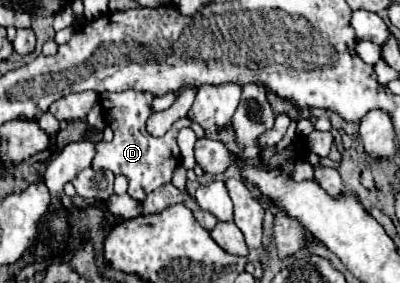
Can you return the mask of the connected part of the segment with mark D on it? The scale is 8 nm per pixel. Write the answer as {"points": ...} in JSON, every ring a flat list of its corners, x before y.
{"points":[[124,90,124,92,110,92,110,94,100,94,100,104,104,108,104,120,114,132,114,140,110,144,96,144,96,154,92,160,94,170,110,170,114,174,122,174,128,178,128,194,142,202,152,190,160,188,162,184,168,184,174,172,174,166,180,164,180,148,176,144,176,134,182,126,192,126,198,138,204,136,202,126,190,122,188,118,180,118,178,122,172,124,172,128,160,136,154,138,146,132,146,120,152,114,150,102,154,94,148,92,136,92,136,90]]}

